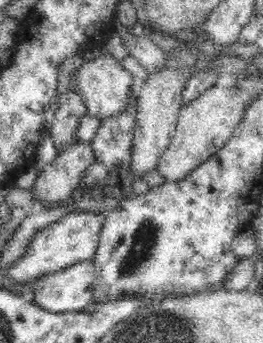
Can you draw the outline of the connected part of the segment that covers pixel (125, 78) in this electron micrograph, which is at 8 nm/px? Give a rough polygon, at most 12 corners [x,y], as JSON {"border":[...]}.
{"border":[[94,51],[72,88],[88,116],[122,113],[135,89],[114,56]]}

